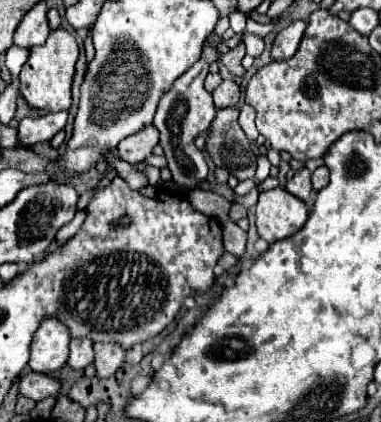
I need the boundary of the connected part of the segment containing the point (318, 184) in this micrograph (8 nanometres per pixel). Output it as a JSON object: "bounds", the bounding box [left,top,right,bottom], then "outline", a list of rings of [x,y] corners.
{"bounds":[312,167,328,191],"outline":[[[318,167],[312,173],[312,187],[314,187],[314,191],[320,191],[326,185],[328,185],[328,169],[326,167]]]}

